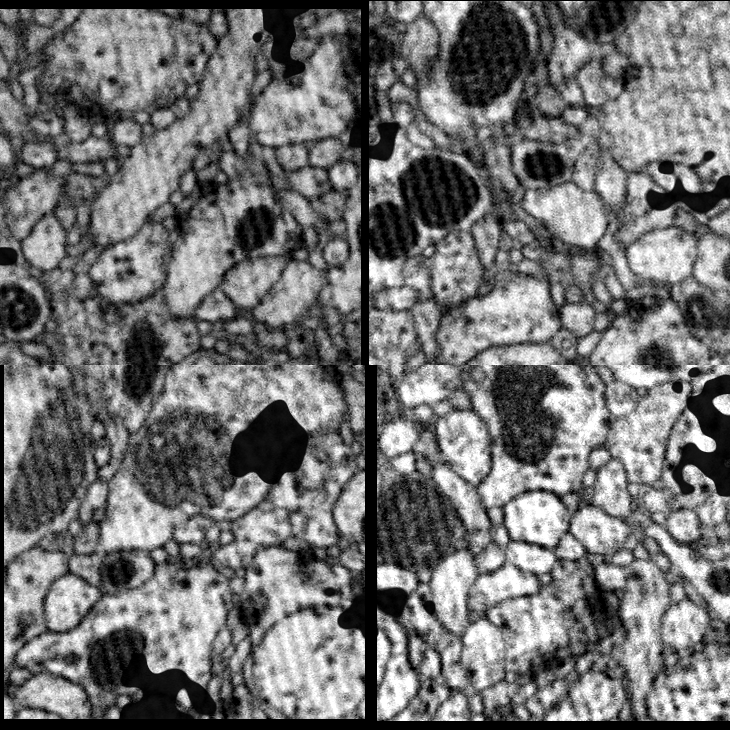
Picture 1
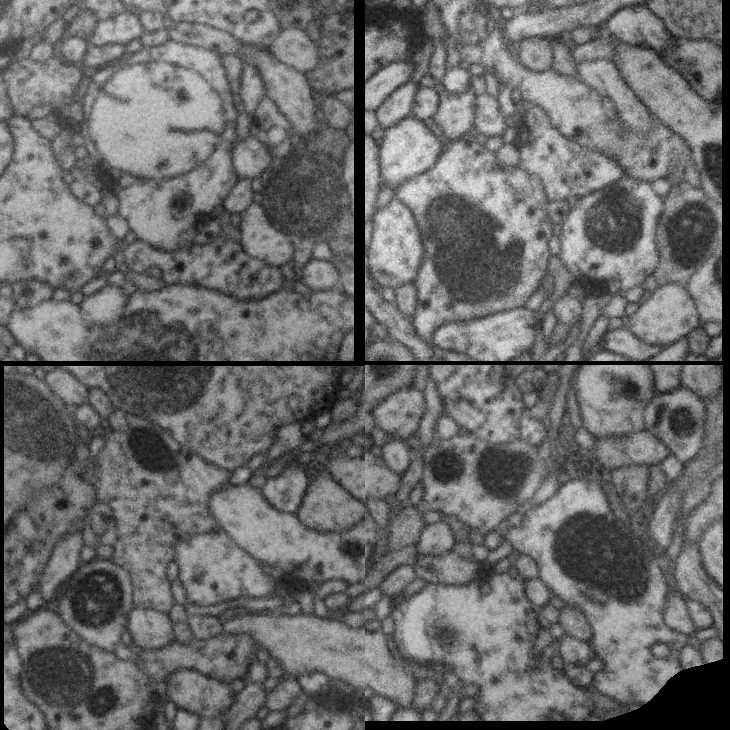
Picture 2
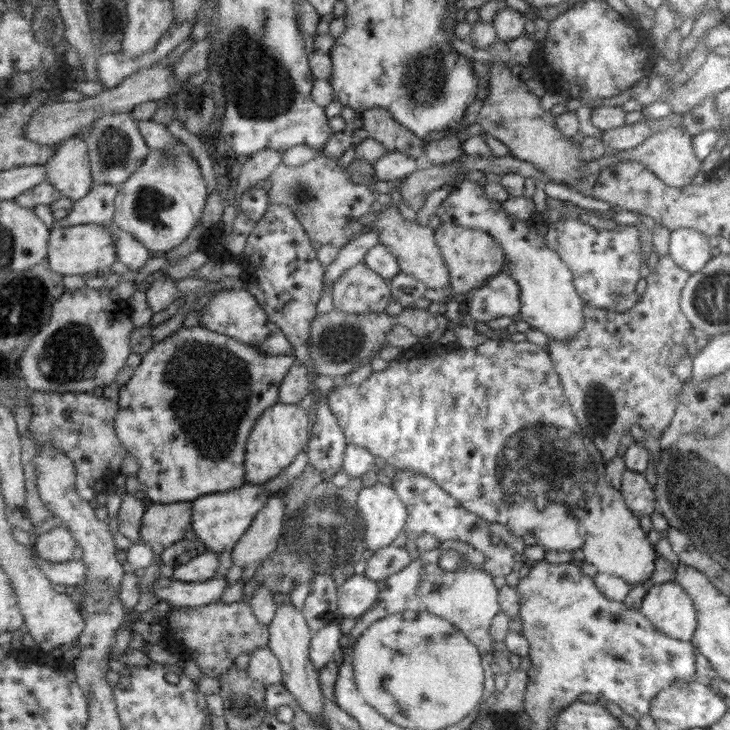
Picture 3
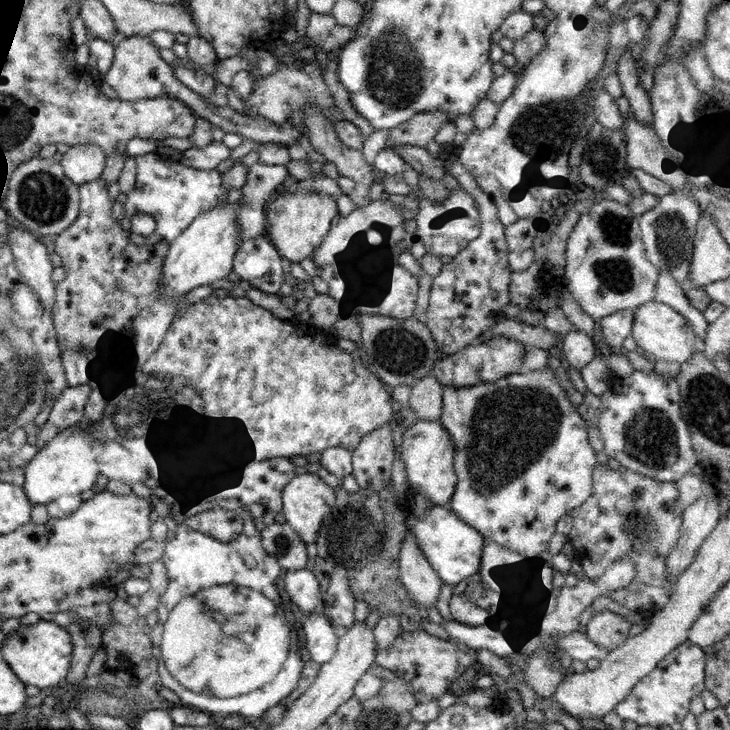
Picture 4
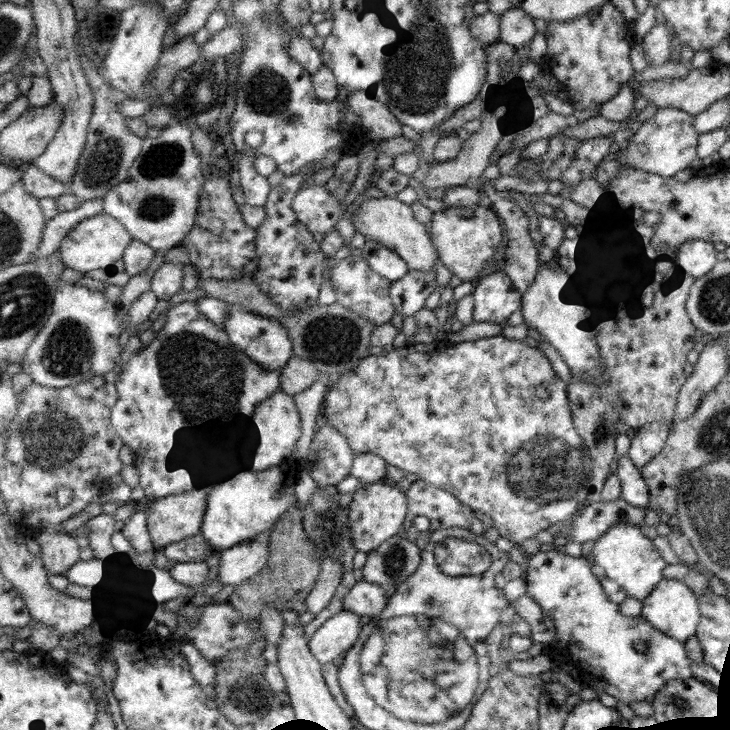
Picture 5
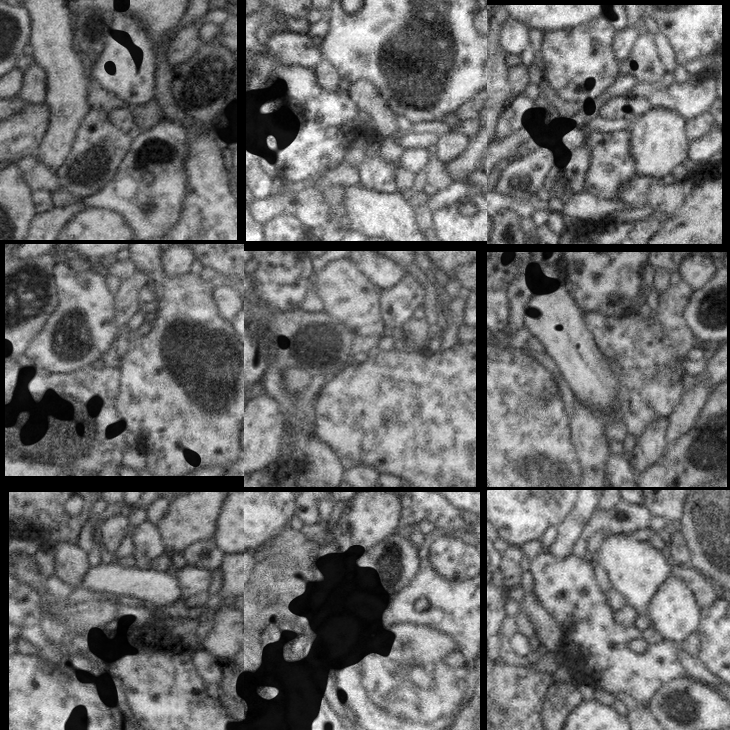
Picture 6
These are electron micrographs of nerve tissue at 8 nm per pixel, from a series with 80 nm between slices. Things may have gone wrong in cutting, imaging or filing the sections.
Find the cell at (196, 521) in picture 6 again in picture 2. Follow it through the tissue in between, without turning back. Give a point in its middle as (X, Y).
(453, 117)

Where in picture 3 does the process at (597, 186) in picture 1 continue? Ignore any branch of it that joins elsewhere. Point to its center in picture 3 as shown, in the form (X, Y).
(100, 206)

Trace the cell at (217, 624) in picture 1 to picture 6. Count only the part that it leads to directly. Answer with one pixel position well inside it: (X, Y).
(596, 654)

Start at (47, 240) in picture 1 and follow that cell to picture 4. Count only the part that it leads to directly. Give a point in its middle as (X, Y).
(83, 164)

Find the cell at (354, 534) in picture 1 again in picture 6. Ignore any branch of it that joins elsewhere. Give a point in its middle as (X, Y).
(369, 519)

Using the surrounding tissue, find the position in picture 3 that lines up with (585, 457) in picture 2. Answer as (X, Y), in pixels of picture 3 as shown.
(218, 164)

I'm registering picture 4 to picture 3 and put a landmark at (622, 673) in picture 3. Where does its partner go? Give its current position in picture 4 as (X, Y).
(29, 585)

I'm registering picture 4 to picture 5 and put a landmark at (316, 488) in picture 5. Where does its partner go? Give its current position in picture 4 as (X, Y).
(375, 497)

